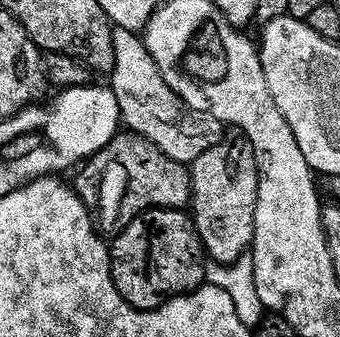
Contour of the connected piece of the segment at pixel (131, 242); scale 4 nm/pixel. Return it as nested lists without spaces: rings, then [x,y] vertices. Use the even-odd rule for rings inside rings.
[[[185,209],[143,210],[113,235],[111,242],[108,277],[118,295],[135,310],[155,310],[164,296],[184,294],[203,285],[207,259]]]

